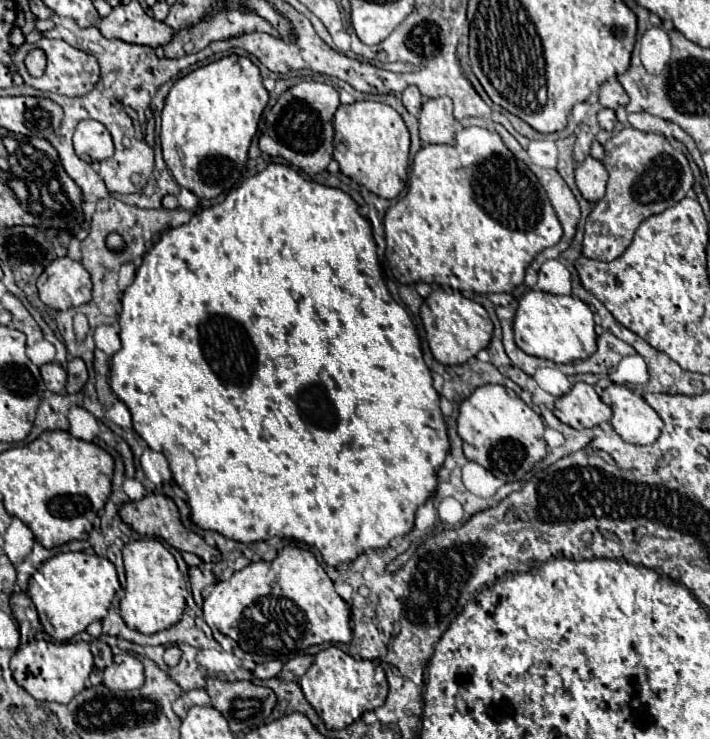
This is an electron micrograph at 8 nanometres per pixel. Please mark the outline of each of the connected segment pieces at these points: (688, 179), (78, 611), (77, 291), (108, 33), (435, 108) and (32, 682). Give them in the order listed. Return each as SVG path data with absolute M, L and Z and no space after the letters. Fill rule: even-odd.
M627 127L613 135L603 149L603 165L609 173L607 193L593 205L587 217L581 255L597 261L611 261L623 255L643 219L665 211L687 195L693 185L693 175L687 157L657 133Z
M69 551L45 561L43 567L29 579L27 593L37 607L45 633L55 641L67 641L73 635L85 631L93 621L101 621L107 615L117 587L119 579L109 559Z
M69 255L57 257L49 267L45 267L41 277L37 279L37 291L39 291L39 299L47 307L55 311L67 311L69 307L79 307L91 301L91 277L87 269L81 265L81 261L71 259Z
M137 1L113 7L113 11L107 17L103 17L97 27L107 39L121 39L125 43L149 45L153 49L159 45L167 45L177 33L169 25L149 17Z
M449 97L427 99L419 113L419 135L427 143L455 143L453 103Z
M31 641L23 649L15 651L11 659L13 679L37 701L69 703L77 693L85 689L85 683L93 671L93 655L89 643L53 643L53 641Z

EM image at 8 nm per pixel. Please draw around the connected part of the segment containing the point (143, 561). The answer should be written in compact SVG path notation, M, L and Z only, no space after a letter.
M137 539L133 543L127 543L123 547L123 563L127 585L119 613L125 625L143 635L153 635L179 623L183 609L187 605L185 603L187 587L175 557L165 549L165 545L159 539Z

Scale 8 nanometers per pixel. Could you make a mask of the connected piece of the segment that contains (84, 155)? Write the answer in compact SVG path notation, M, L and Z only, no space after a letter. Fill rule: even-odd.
M81 121L75 129L73 145L77 157L87 163L103 161L113 155L113 139L99 121Z

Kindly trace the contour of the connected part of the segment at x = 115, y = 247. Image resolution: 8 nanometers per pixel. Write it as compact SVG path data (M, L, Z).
M111 233L111 235L107 235L105 245L107 245L107 249L109 249L109 251L119 253L119 251L123 251L123 249L125 249L125 239L123 239L121 235L117 235L117 233Z

